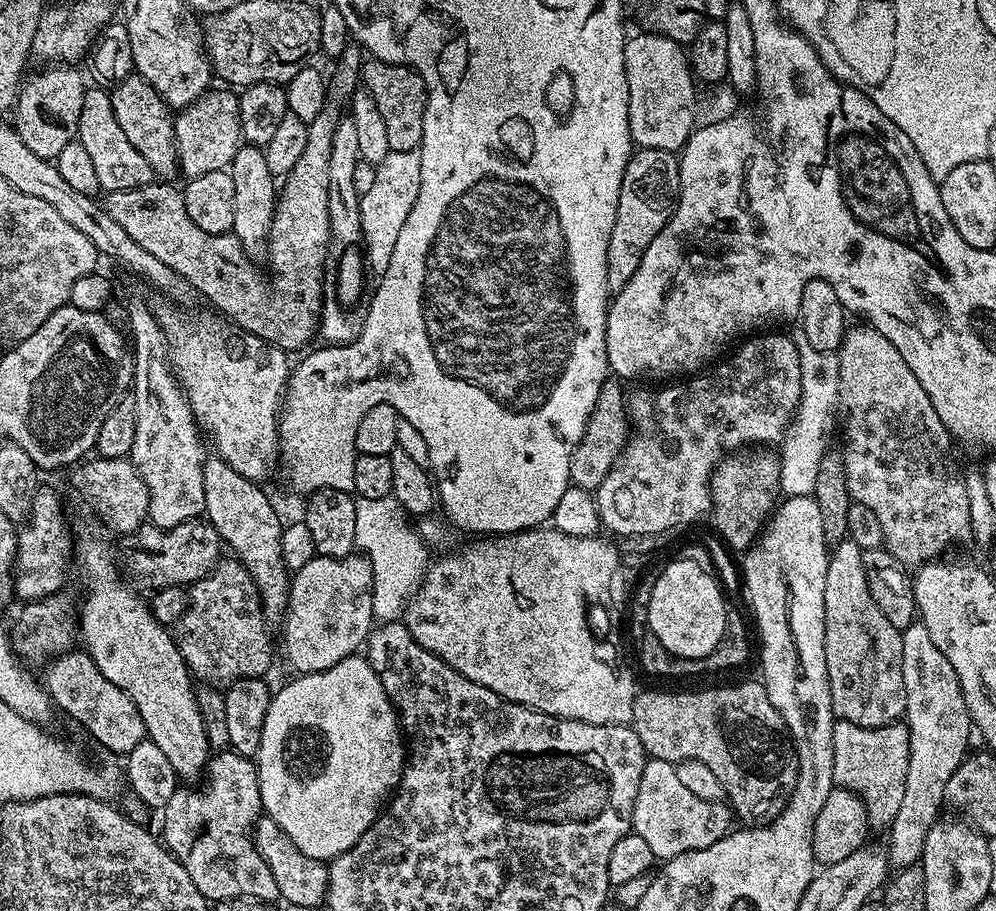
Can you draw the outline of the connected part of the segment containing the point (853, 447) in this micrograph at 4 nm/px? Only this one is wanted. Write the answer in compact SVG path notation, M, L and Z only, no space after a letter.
M849 327L840 343L840 393L839 407L844 408L845 464L849 494L855 503L874 510L878 522L882 522L883 547L898 562L906 566L919 566L945 555L951 544L972 540L970 526L970 502L966 498L966 486L962 472L952 465L953 437L946 430L934 402L922 390L922 382L914 378L914 370L906 366L902 354L894 350L894 342L877 328Z

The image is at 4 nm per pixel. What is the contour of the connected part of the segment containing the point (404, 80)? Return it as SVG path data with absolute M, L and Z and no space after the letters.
M369 59L362 69L362 84L374 98L382 122L386 122L388 151L417 150L422 142L422 122L426 114L428 87L415 68L407 64L387 64L385 60Z

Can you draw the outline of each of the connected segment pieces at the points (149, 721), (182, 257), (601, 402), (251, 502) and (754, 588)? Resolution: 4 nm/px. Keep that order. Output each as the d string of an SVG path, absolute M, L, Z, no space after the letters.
M92 536L86 537L81 544L79 541L78 564L79 560L80 568L89 580L84 608L82 604L78 612L78 636L88 657L96 663L98 670L102 670L102 674L106 674L106 678L110 678L110 682L114 682L114 686L118 686L130 697L134 706L138 706L138 714L142 714L147 739L152 740L154 746L161 748L162 754L166 754L166 759L169 760L170 766L174 766L177 777L181 781L194 779L207 769L210 747L206 728L199 713L197 689L192 688L193 677L189 673L187 662L182 658L173 633L165 625L157 622L151 607L145 601L143 604L136 597L135 587L127 588L120 581L117 553L116 556L112 553L112 548L106 541L95 540Z
M326 106L318 114L318 118L308 121L306 147L298 157L298 166L294 166L294 170L290 170L283 181L282 195L276 203L276 213L268 235L272 284L264 281L263 274L256 269L259 267L244 253L244 248L236 236L206 234L206 230L201 230L200 227L194 226L194 222L190 222L190 214L186 214L183 191L179 187L175 188L172 182L153 182L130 190L109 192L103 197L102 206L108 211L110 218L114 218L114 222L119 222L125 228L126 234L130 234L130 238L134 238L134 242L142 246L142 250L154 254L158 262L166 262L170 270L174 270L183 278L185 285L192 287L193 284L213 304L211 307L221 317L231 321L239 331L254 334L270 342L275 348L282 348L289 354L295 354L299 348L307 349L313 343L312 339L317 339L320 313L326 299L324 263L328 260L328 240L330 241L332 236L328 213L331 142L341 119L342 113L338 109Z
M609 378L604 381L602 390L598 394L598 402L586 422L586 430L570 458L570 481L577 488L595 490L596 487L610 474L616 465L616 459L624 448L630 435L630 421L626 392L623 392L621 381Z
M209 455L202 470L202 483L206 486L206 502L203 515L218 530L221 541L232 547L231 555L246 566L260 591L260 601L265 621L279 625L288 611L288 586L290 573L282 558L282 534L285 525L263 492L259 483L246 479L234 470L221 456Z
M813 495L809 496L792 496L784 498L779 501L778 507L773 511L769 521L764 525L764 531L756 537L756 543L748 549L747 552L743 553L742 560L744 560L744 588L748 591L748 600L752 603L752 612L756 615L756 628L760 631L758 634L758 644L768 644L768 660L816 660L816 628L821 628L824 624L824 603L826 602L826 566L828 565L828 557L830 555L829 545L825 543L823 536L823 526L821 511L818 508L818 502L815 501Z

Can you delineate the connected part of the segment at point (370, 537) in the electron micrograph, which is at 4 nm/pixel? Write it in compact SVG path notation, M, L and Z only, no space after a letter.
M390 495L386 498L359 498L354 514L354 538L356 548L368 559L372 567L372 615L377 621L400 620L412 595L420 588L430 563L430 549L420 537L404 507Z

